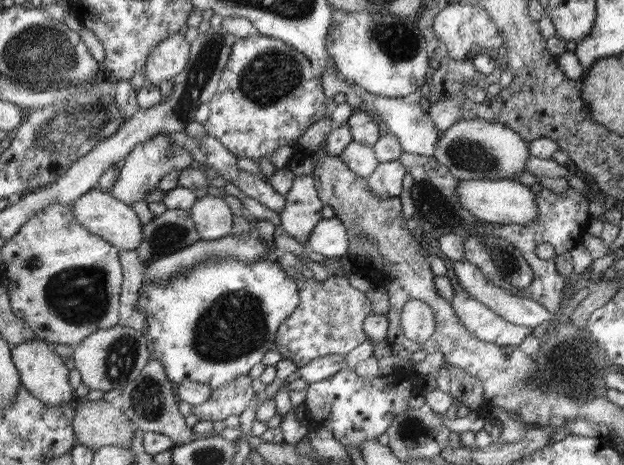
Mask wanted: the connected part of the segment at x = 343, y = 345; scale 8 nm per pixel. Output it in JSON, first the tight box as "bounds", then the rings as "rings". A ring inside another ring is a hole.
{"bounds":[275,252,372,367],"rings":[[[287,252],[275,258],[282,268],[299,286],[299,306],[290,317],[286,318],[275,334],[275,349],[284,360],[291,360],[296,367],[304,367],[318,358],[332,354],[346,356],[367,341],[362,328],[364,319],[372,314],[366,293],[358,292],[348,284],[345,276],[331,276],[324,282],[314,277],[303,279],[300,258]]]}

